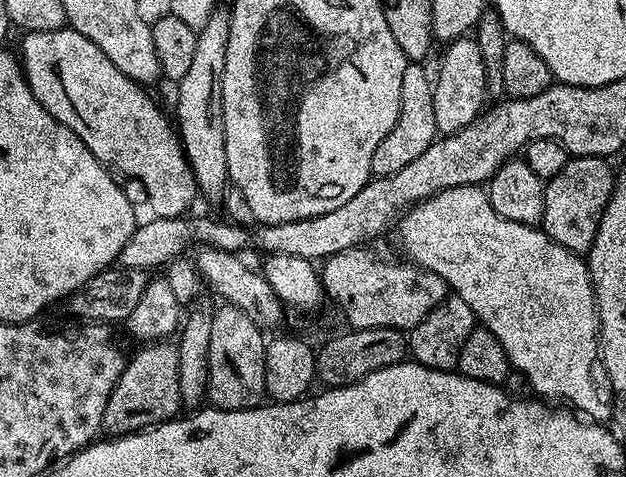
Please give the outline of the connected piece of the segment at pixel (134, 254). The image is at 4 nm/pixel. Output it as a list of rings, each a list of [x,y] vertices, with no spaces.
[[[153,217],[151,221],[138,224],[134,234],[126,241],[125,247],[119,252],[118,264],[122,268],[152,271],[155,267],[162,268],[173,260],[180,258],[185,249],[193,242],[203,247],[242,252],[251,235],[239,225],[227,225],[223,221],[213,221],[209,217]]]

